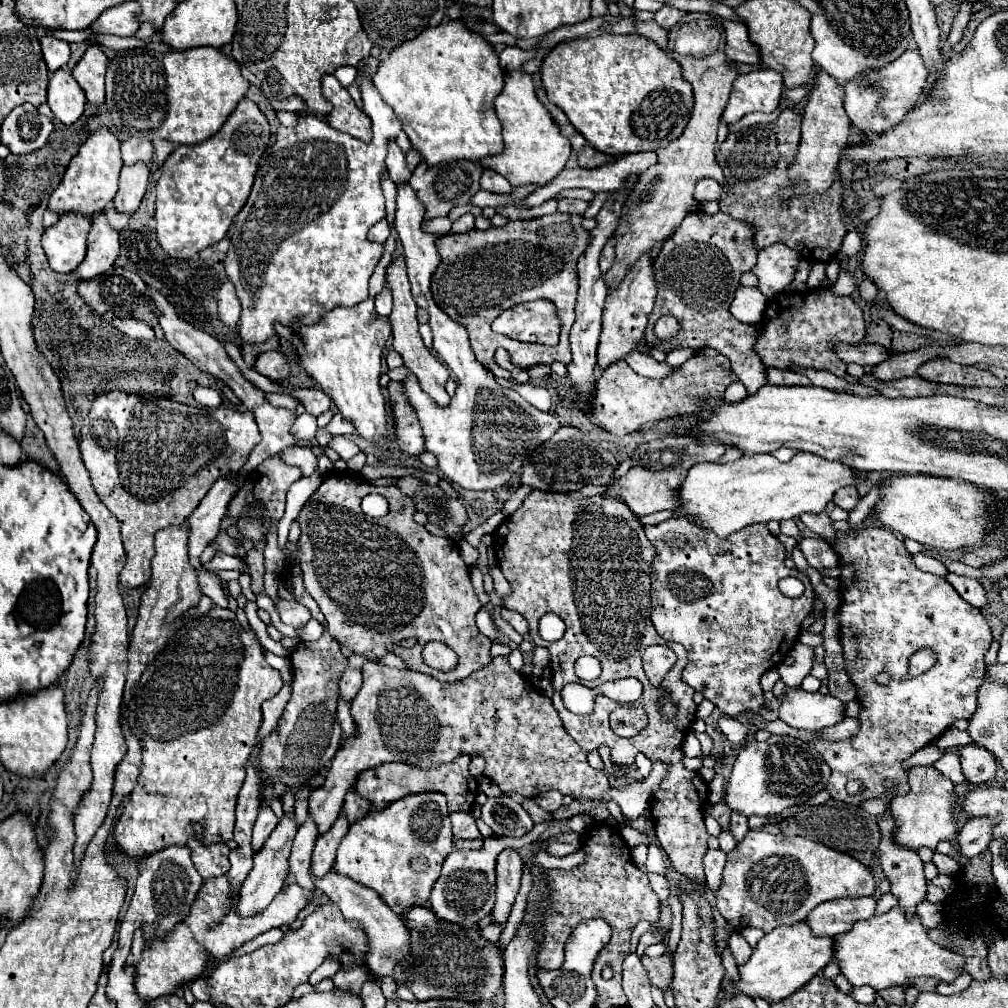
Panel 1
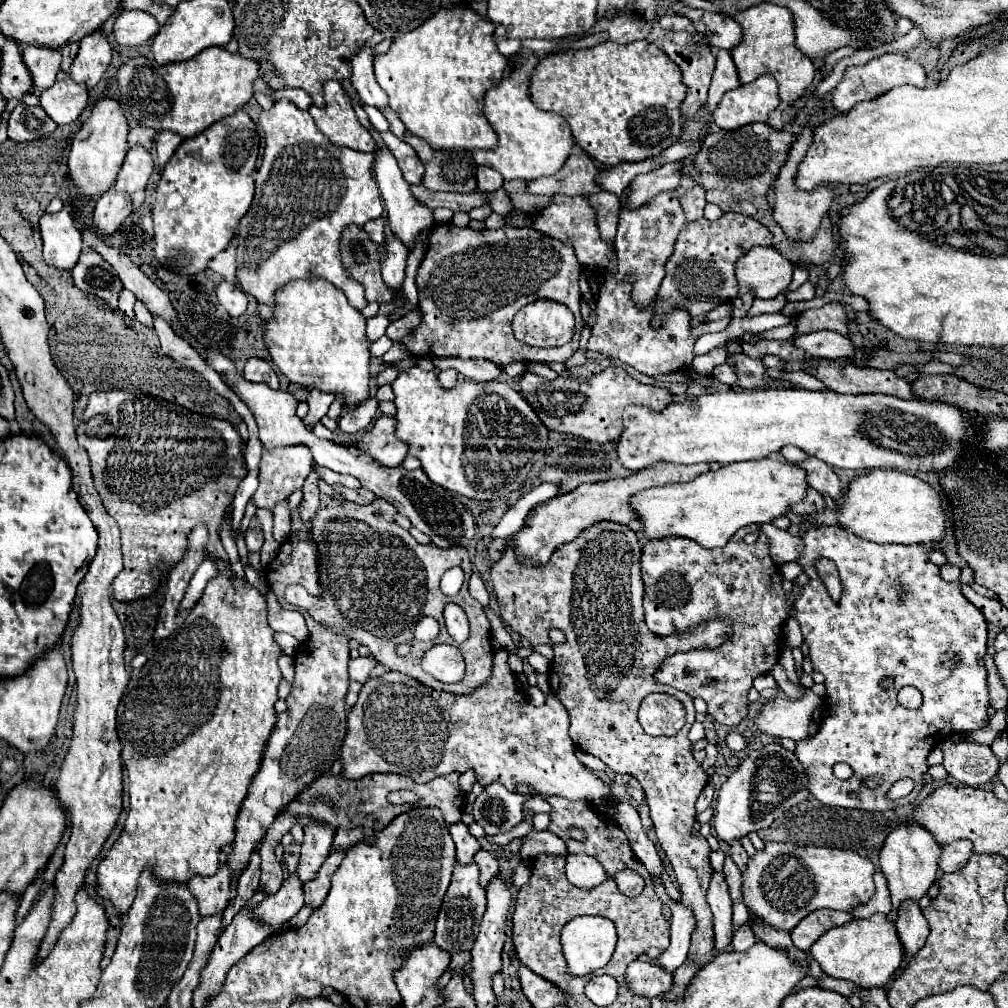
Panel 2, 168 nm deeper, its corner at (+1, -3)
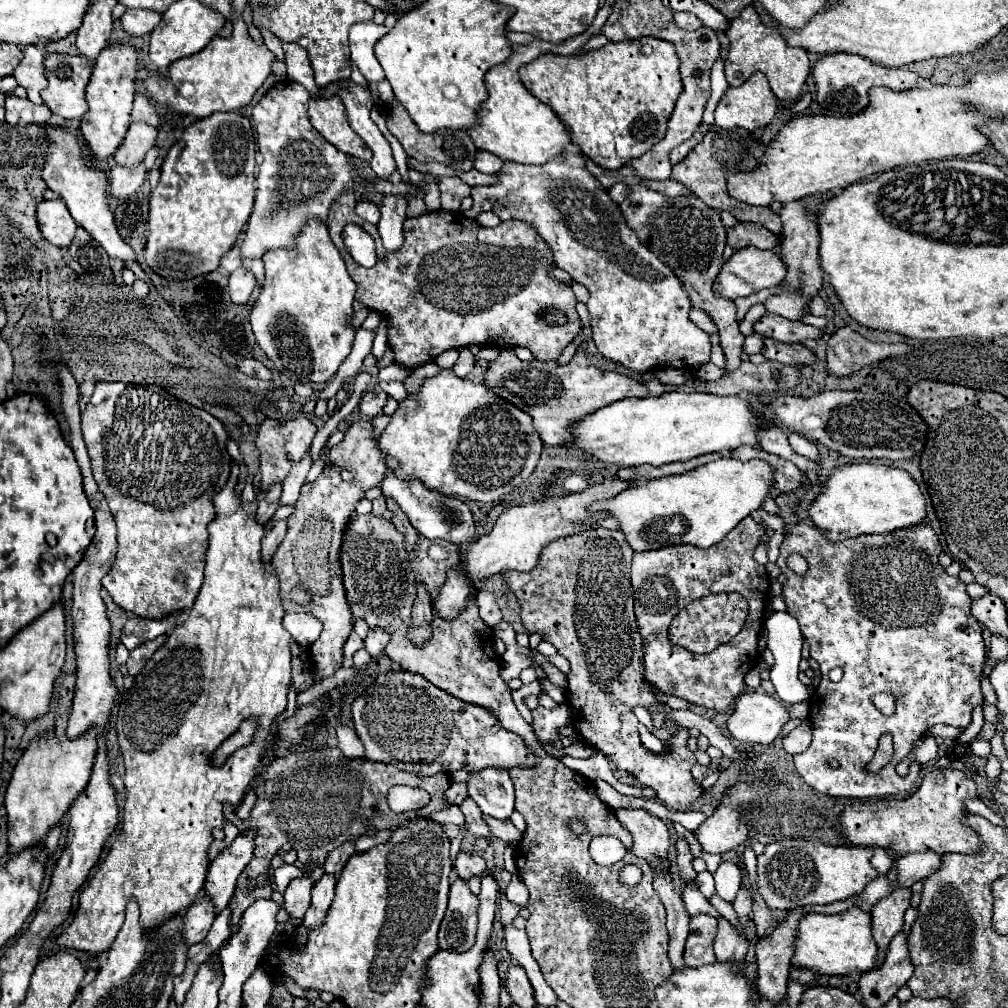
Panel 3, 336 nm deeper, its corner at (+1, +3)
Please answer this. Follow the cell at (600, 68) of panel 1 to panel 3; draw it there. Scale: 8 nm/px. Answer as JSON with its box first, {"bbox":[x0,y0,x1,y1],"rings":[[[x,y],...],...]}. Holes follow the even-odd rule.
{"bbox":[520,38,682,170],"rings":[[[636,38],[636,40],[624,40],[624,42],[608,42],[606,46],[598,48],[598,50],[590,50],[590,52],[578,52],[578,54],[572,54],[572,56],[560,56],[560,54],[542,54],[538,56],[532,64],[528,66],[522,66],[520,68],[520,80],[522,84],[528,88],[528,92],[532,92],[536,98],[540,98],[544,104],[548,104],[560,118],[562,122],[570,128],[572,132],[572,142],[578,144],[584,152],[584,156],[588,156],[592,162],[596,162],[598,166],[602,168],[608,168],[608,170],[618,170],[620,166],[628,164],[632,158],[638,158],[642,156],[644,152],[648,152],[656,142],[660,142],[666,134],[666,124],[668,124],[668,118],[674,110],[674,104],[682,92],[682,80],[680,80],[680,72],[678,72],[678,66],[680,66],[680,58],[674,50],[674,46],[666,40],[658,40],[658,38]]]}

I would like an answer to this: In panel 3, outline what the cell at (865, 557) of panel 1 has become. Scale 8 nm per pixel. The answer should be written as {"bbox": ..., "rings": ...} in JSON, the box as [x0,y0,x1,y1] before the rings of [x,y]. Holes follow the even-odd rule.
{"bbox":[778,522,986,798],"rings":[[[926,522],[924,524],[918,524],[916,528],[904,528],[904,530],[894,530],[894,532],[888,532],[888,534],[870,534],[870,536],[856,536],[856,538],[848,538],[848,540],[842,540],[842,542],[832,542],[824,536],[822,530],[814,528],[812,524],[796,524],[796,526],[790,526],[788,528],[788,536],[784,538],[782,546],[780,546],[780,556],[778,556],[778,566],[780,570],[786,574],[786,584],[784,584],[784,598],[786,598],[786,606],[788,606],[788,614],[792,614],[798,624],[800,624],[800,630],[802,630],[802,636],[808,640],[810,644],[810,658],[814,658],[818,664],[820,664],[820,674],[822,674],[822,682],[814,694],[814,698],[810,700],[810,724],[814,728],[814,738],[812,738],[812,746],[802,752],[802,754],[796,754],[794,756],[794,764],[796,764],[796,770],[798,774],[804,778],[804,782],[808,786],[812,786],[816,792],[820,794],[826,794],[826,796],[842,796],[842,798],[878,798],[878,796],[892,796],[892,794],[906,794],[918,774],[920,774],[920,764],[918,762],[910,762],[910,772],[906,778],[900,778],[896,774],[896,764],[906,760],[912,750],[916,748],[916,742],[922,740],[926,736],[926,732],[936,726],[936,724],[950,724],[950,726],[956,726],[956,728],[968,728],[970,722],[972,722],[972,712],[976,706],[984,704],[984,698],[982,698],[982,692],[980,692],[980,676],[984,672],[984,662],[986,662],[986,646],[984,646],[984,640],[982,640],[982,628],[980,624],[976,622],[976,618],[972,616],[970,612],[970,596],[966,592],[966,584],[958,578],[958,576],[948,576],[946,570],[938,564],[938,554],[940,554],[940,542],[938,542],[938,536],[934,534],[932,526],[928,526]],[[790,554],[802,554],[808,562],[808,572],[798,576],[794,574],[786,560]],[[832,668],[842,668],[842,680],[840,682],[832,682],[828,678],[828,672]],[[874,694],[894,694],[896,696],[896,708],[894,708],[894,714],[892,716],[884,716],[872,702],[872,696]],[[882,734],[892,734],[894,736],[894,756],[892,760],[880,770],[880,774],[866,774],[864,766],[874,758],[874,752],[876,752],[876,746],[878,746],[878,740]],[[828,760],[838,760],[840,766],[838,768],[832,768],[828,764]]]}

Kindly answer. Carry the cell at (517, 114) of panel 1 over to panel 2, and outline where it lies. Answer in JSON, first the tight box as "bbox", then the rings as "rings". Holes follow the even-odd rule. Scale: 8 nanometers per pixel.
{"bbox":[472,50,574,180],"rings":[[[520,50],[508,60],[510,64],[504,70],[500,84],[496,84],[484,96],[484,116],[498,134],[498,146],[494,150],[472,150],[472,156],[476,152],[478,166],[490,166],[498,170],[506,180],[536,180],[542,176],[552,176],[564,166],[566,158],[570,156],[574,136],[570,132],[568,122],[562,116],[538,110],[528,98],[530,74],[540,60],[538,54],[534,54],[532,50]]]}

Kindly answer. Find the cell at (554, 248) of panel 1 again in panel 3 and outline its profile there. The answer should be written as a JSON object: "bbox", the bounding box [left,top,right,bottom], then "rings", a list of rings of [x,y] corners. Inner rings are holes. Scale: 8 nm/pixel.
{"bbox":[328,192,580,368],"rings":[[[346,192],[332,206],[332,216],[328,216],[328,232],[334,246],[340,250],[340,256],[346,262],[350,278],[356,282],[356,300],[360,300],[370,310],[384,314],[390,320],[388,344],[396,356],[396,364],[406,368],[414,368],[426,362],[432,362],[436,356],[450,348],[466,348],[478,344],[482,348],[508,350],[514,346],[528,348],[536,360],[556,360],[560,352],[576,338],[580,332],[580,316],[576,314],[576,296],[572,292],[570,282],[558,282],[550,276],[550,270],[556,266],[552,258],[550,246],[544,238],[530,226],[518,220],[500,222],[496,228],[484,228],[458,212],[428,212],[420,218],[408,218],[404,222],[406,242],[400,252],[384,250],[376,226],[360,220],[354,212],[356,194]],[[346,224],[362,226],[376,242],[378,262],[372,268],[358,266],[348,250],[342,244],[342,228]],[[556,306],[568,316],[568,324],[564,326],[544,326],[540,320],[542,308]]]}

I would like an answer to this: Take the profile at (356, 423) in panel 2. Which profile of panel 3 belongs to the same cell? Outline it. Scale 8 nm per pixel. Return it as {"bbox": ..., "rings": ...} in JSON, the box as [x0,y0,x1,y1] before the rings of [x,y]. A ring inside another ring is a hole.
{"bbox":[358,388,388,418],"rings":[[[374,388],[372,392],[364,392],[362,400],[358,404],[358,412],[362,416],[374,418],[374,416],[378,416],[382,412],[382,408],[386,404],[386,398],[388,398],[388,394],[384,390],[380,390],[380,388]]]}

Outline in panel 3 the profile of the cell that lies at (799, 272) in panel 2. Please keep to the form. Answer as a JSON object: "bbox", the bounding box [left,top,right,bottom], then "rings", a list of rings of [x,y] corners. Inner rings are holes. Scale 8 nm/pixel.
{"bbox":[744,334,764,354],"rings":[[[750,334],[750,336],[746,336],[746,342],[744,342],[744,346],[746,346],[746,354],[760,354],[762,350],[764,350],[764,336],[760,336],[760,334]]]}

